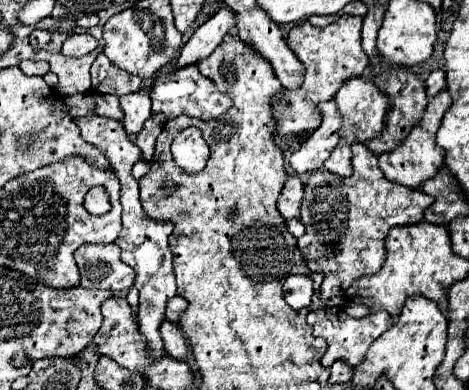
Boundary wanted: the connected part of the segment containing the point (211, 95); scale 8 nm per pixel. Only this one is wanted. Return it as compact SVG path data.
M197 64L177 68L169 74L159 74L149 90L149 96L153 102L153 114L165 114L165 122L169 122L181 114L193 116L199 120L215 120L233 106L231 96L219 92L217 86L199 72Z

